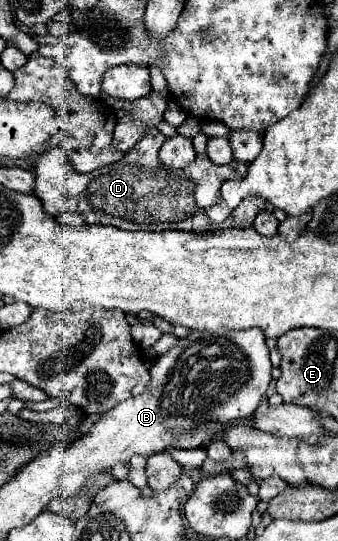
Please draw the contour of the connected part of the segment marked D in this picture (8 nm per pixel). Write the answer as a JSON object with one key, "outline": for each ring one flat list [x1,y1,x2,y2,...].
{"outline":[[149,129,147,135,131,151,127,151,119,163,91,171,91,175,77,173,61,149,51,149,41,155,37,167,33,169,37,175,35,193,43,201,43,209,49,215,57,217,61,213,81,213,87,225,113,225,117,229,127,229,127,231,137,231,137,229,139,231,165,231,165,229,177,231,177,229,181,229,181,231,209,233,209,231,221,231,221,229,243,229,243,227,253,225,255,217,259,215,259,211,265,209,265,203,267,203,265,199,259,199,255,195,243,199,241,205,223,223,213,223,205,213,207,207,213,207,217,203,221,185,229,179,243,179,247,175,247,171,185,171,179,177,177,171,167,171,167,167,163,167,163,163,159,163,157,153,159,153,163,141,165,141,165,137,157,129]]}

